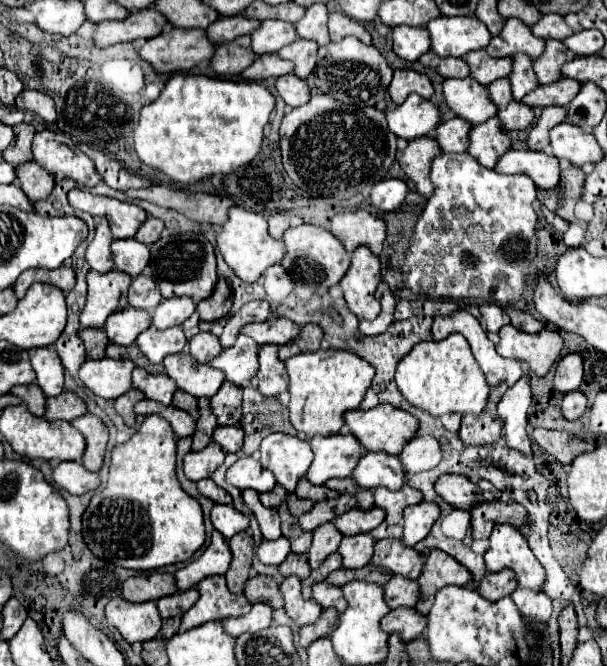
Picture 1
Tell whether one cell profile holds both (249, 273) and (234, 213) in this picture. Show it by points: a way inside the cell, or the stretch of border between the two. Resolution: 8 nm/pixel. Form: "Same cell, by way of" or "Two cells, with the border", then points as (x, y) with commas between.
Same cell, by way of (245, 244)

